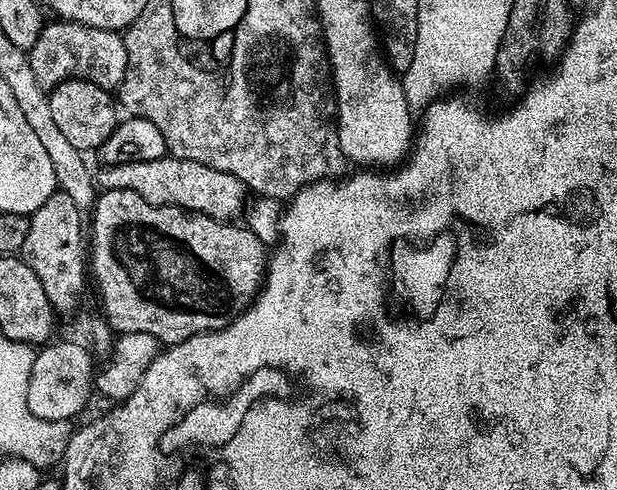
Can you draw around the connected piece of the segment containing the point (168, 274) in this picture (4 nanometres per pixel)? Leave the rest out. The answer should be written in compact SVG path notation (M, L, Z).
M127 190L101 191L97 195L92 217L94 217L94 223L91 226L89 223L88 226L88 270L92 275L93 285L94 282L98 285L98 298L102 301L103 312L106 313L104 321L111 331L118 334L148 332L148 336L156 336L159 344L173 344L188 340L197 334L223 330L228 324L235 322L254 303L258 291L262 288L268 265L268 250L245 225L212 220L212 216L204 216L200 212L192 212L179 206L153 206L148 204L148 200L136 196L136 192Z

